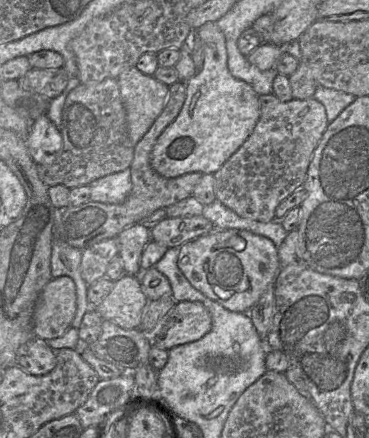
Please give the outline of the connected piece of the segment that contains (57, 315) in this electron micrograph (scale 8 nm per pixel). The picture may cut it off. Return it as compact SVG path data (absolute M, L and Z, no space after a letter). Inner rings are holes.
M68 276L50 280L42 289L33 312L33 332L43 340L64 335L76 314L76 287Z

